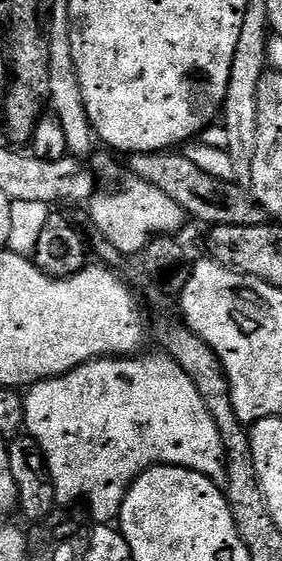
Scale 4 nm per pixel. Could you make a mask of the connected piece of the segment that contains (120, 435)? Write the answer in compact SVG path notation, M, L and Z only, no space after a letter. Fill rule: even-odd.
M158 353L97 358L60 378L36 382L26 391L23 424L26 433L37 440L47 461L47 472L55 485L55 501L60 507L84 498L96 523L114 523L131 481L150 466L180 466L201 472L201 476L214 482L226 483L227 453L221 444L221 432L217 432L209 408L201 400L201 392L197 392L193 380L174 360L166 353Z

